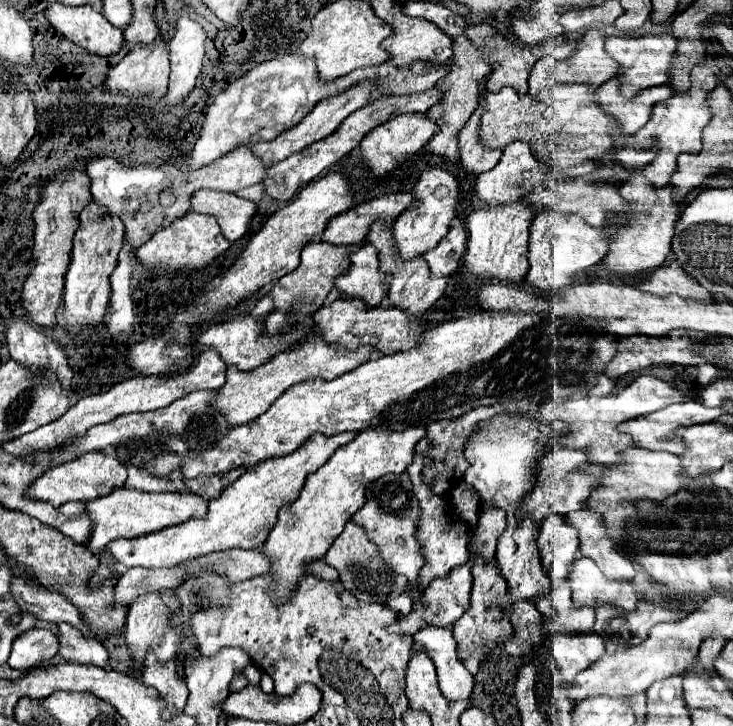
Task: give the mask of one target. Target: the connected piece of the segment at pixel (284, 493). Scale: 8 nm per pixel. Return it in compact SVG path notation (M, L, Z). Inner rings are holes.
M342 433L334 437L314 435L310 437L310 441L306 441L306 445L302 445L302 449L286 457L270 457L264 463L254 465L254 469L246 471L240 479L228 485L218 499L208 501L206 519L190 519L182 525L168 527L158 533L148 533L136 539L118 539L112 541L106 547L106 551L110 551L110 555L126 569L130 567L160 569L160 567L176 567L188 559L196 559L214 551L234 547L260 549L270 529L276 525L278 509L298 499L298 493L302 491L306 477L316 469L320 469L338 447L350 443L356 435L358 433Z

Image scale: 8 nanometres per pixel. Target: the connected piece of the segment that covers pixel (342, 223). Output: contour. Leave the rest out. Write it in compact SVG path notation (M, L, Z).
M392 193L384 197L374 197L364 201L338 217L330 219L328 227L322 233L322 241L332 245L364 245L366 233L374 221L392 221L410 205L410 193Z

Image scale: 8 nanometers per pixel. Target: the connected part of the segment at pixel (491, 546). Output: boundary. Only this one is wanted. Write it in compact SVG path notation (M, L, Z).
M502 509L484 511L472 535L470 553L482 553L482 557L494 557L496 541L504 533L504 529L506 529L506 515Z

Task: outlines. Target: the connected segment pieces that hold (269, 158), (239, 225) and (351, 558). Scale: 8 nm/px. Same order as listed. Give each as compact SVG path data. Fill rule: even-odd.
M360 83L360 85L354 85L354 87L346 89L346 91L340 93L338 97L324 99L324 101L320 101L320 103L300 121L300 125L296 125L294 129L288 129L286 133L280 133L274 141L256 143L256 145L252 147L252 153L256 153L256 157L262 159L266 167L276 165L278 161L290 157L292 153L298 153L298 151L306 149L308 145L312 145L312 143L316 143L316 141L320 141L320 139L332 135L332 133L338 129L338 125L340 125L350 113L354 113L356 109L364 107L366 101L370 101L370 97L374 97L374 93L376 93L376 87L374 87L372 83Z
M202 189L202 191L194 193L192 209L198 213L216 217L216 221L222 229L222 235L230 243L234 243L236 239L240 239L246 233L250 219L256 213L256 203L246 201L234 193Z
M352 521L346 523L342 535L332 543L332 547L328 549L324 561L330 567L338 569L340 583L344 587L350 593L354 593L354 597L358 597L360 601L366 601L366 603L382 603L382 605L386 605L390 599L400 595L408 585L406 577L402 577L402 575L390 571L390 567L386 567L386 563L378 557L376 547L368 541L366 531L362 527L358 527L358 525L354 525ZM394 585L398 585L398 587L394 587ZM386 589L388 589L390 599L386 599Z

